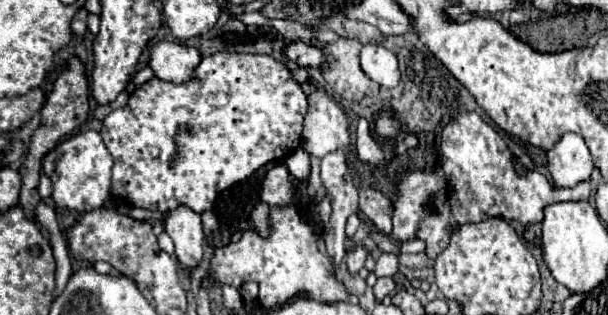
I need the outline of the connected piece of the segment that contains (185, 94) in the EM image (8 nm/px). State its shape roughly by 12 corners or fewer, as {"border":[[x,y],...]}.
{"border":[[267,54],[151,78],[101,128],[113,192],[211,210],[301,144]]}

